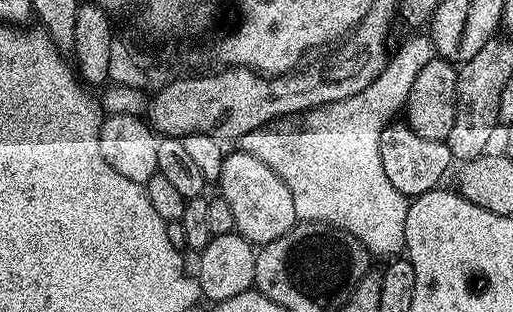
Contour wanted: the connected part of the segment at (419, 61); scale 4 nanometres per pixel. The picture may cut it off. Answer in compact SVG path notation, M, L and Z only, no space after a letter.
M417 32L413 38L409 39L399 51L392 53L387 60L387 67L381 72L381 76L377 76L377 80L373 80L373 84L369 84L369 88L365 88L361 92L357 92L357 96L349 96L349 100L341 100L334 102L328 106L321 106L318 110L310 111L306 115L307 127L304 130L299 130L292 136L291 142L283 134L278 134L277 131L271 130L275 128L264 128L255 130L251 134L246 134L241 139L241 146L246 153L257 156L257 160L264 162L269 168L273 168L273 172L277 172L277 176L281 176L281 180L289 188L289 192L293 192L293 208L295 209L296 219L304 222L327 222L330 226L336 226L342 230L348 230L353 236L357 236L357 240L361 240L361 244L365 244L365 248L376 259L391 260L396 256L402 255L405 250L405 216L407 215L408 195L397 192L397 188L393 188L393 184L389 180L389 176L385 176L385 168L381 164L381 131L388 122L396 117L395 114L404 109L407 104L407 97L413 88L413 80L417 80L417 72L421 72L421 68L425 68L425 64L429 64L429 60L433 60L437 55L435 53L435 45L431 39L430 33Z

